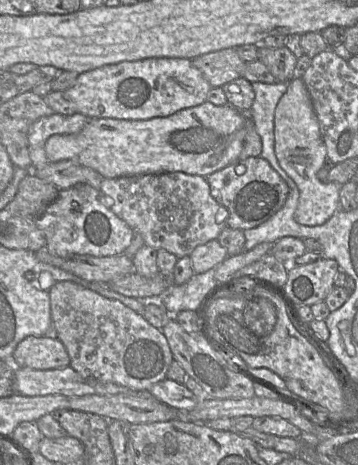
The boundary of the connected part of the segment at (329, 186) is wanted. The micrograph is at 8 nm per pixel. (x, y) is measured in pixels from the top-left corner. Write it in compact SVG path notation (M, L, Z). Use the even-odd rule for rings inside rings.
M301 78L288 82L287 91L280 98L274 116L274 150L281 168L295 182L299 200L294 220L304 226L319 226L340 209L340 187L337 183L321 182L318 171L327 159L327 149L320 134L318 119L308 90Z

